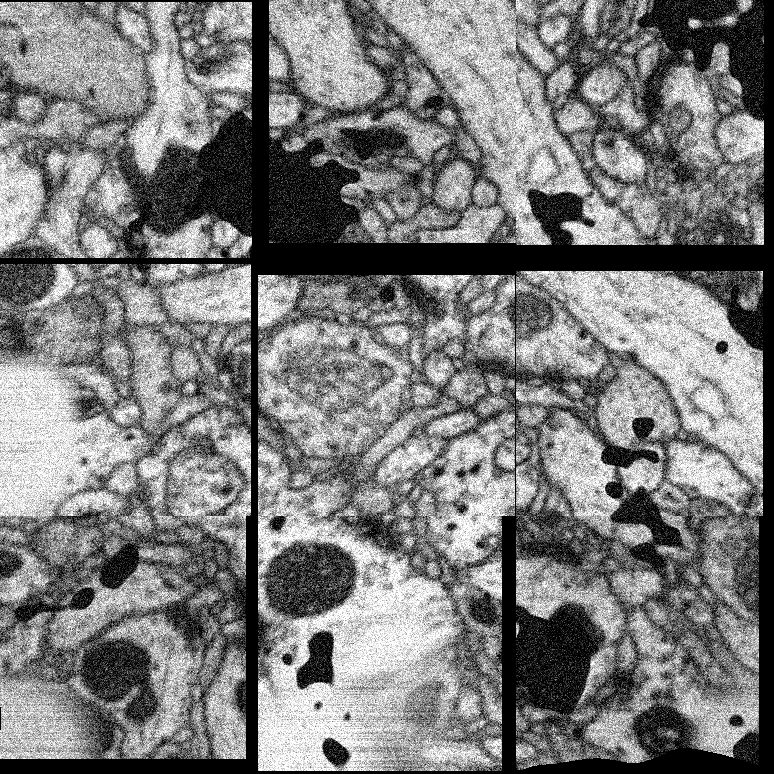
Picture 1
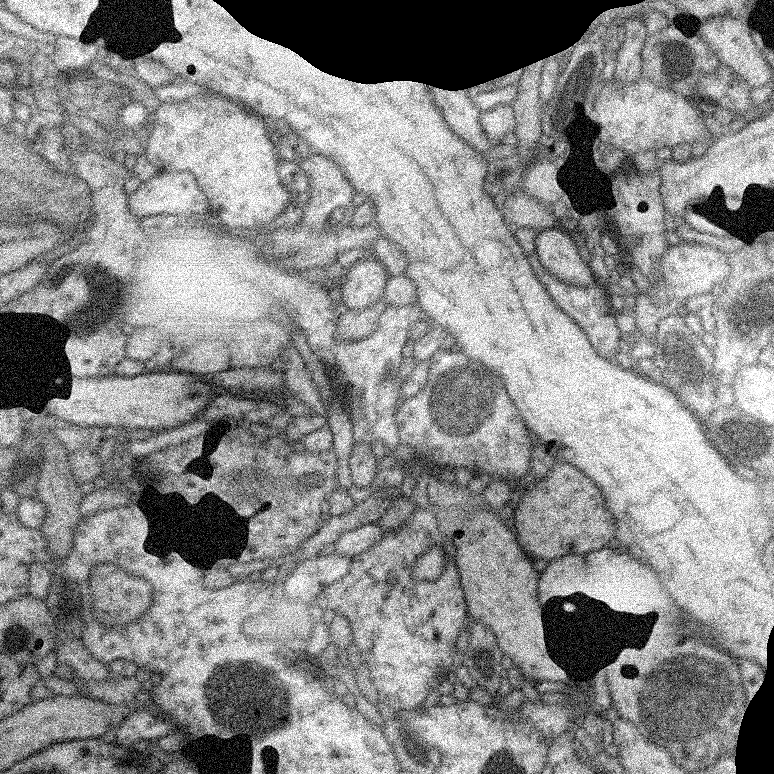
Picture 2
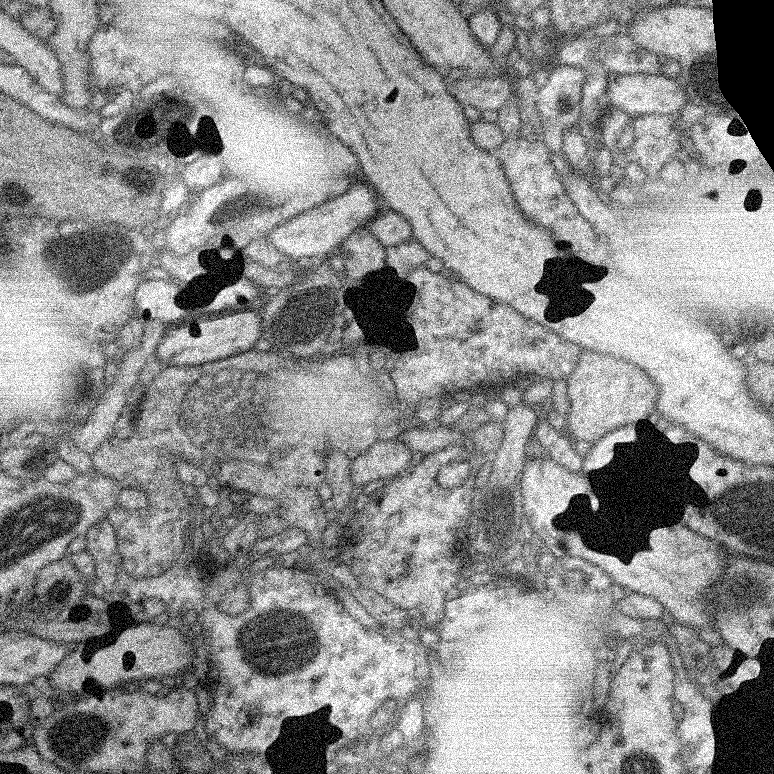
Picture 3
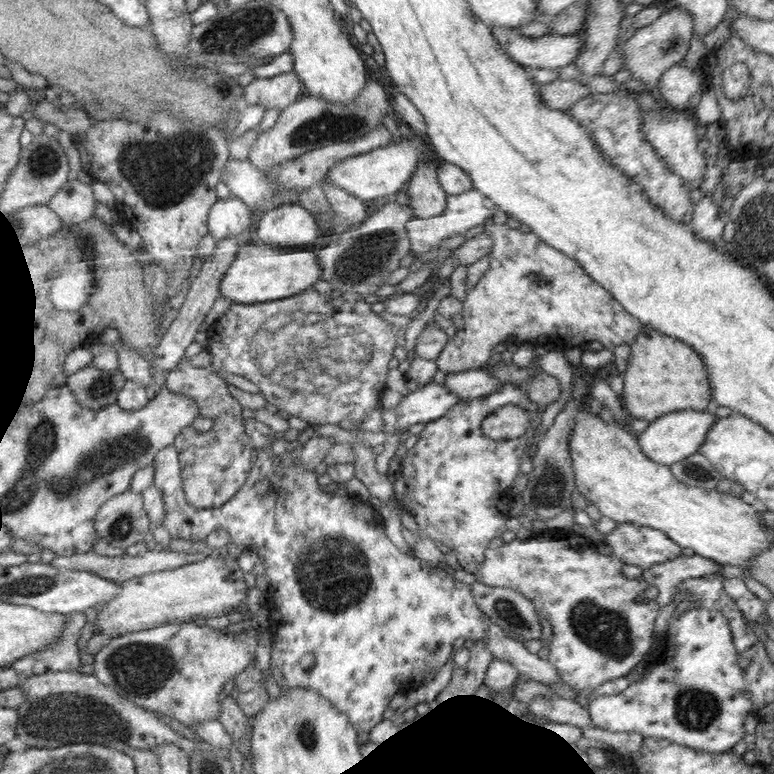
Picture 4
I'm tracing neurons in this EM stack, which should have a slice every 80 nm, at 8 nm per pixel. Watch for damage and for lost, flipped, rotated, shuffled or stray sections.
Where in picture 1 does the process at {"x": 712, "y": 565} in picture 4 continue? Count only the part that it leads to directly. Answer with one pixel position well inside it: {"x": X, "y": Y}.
{"x": 633, "y": 586}

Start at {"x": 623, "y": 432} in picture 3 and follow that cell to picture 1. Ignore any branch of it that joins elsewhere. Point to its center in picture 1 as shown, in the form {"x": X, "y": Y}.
{"x": 640, "y": 471}

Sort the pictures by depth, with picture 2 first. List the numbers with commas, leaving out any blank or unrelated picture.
2, 1, 4, 3

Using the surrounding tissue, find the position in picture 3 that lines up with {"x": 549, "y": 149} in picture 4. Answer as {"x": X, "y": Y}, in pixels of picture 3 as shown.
{"x": 481, "y": 192}

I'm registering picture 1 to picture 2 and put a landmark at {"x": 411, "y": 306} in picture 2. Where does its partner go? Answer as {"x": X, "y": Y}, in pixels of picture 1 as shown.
{"x": 495, "y": 207}

